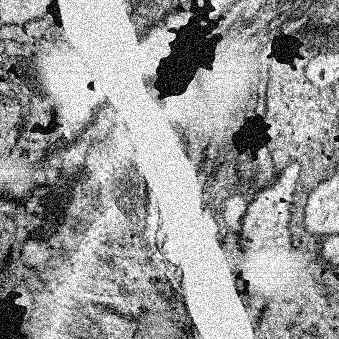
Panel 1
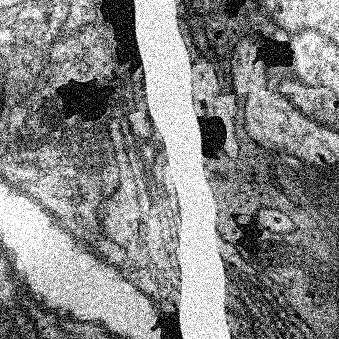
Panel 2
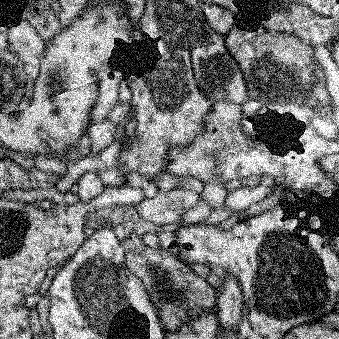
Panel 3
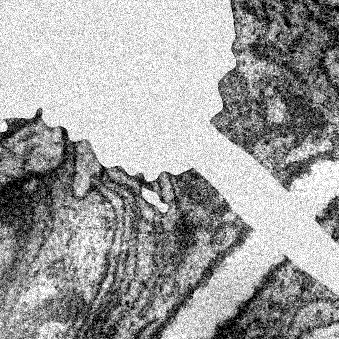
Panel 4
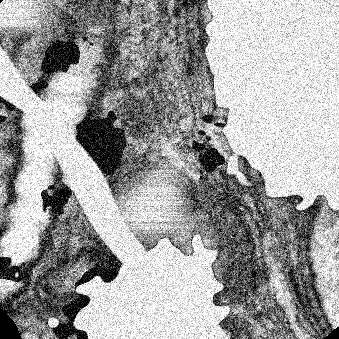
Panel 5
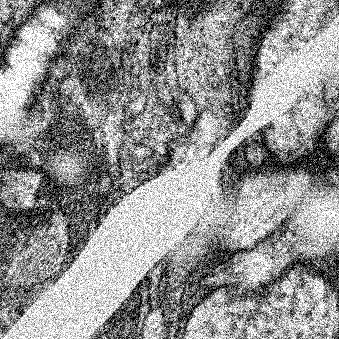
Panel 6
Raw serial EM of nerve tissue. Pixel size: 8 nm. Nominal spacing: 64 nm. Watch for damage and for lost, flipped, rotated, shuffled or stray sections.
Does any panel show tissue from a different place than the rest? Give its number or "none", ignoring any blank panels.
3

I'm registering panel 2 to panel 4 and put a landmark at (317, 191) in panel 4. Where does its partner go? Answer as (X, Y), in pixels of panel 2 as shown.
(5, 211)

